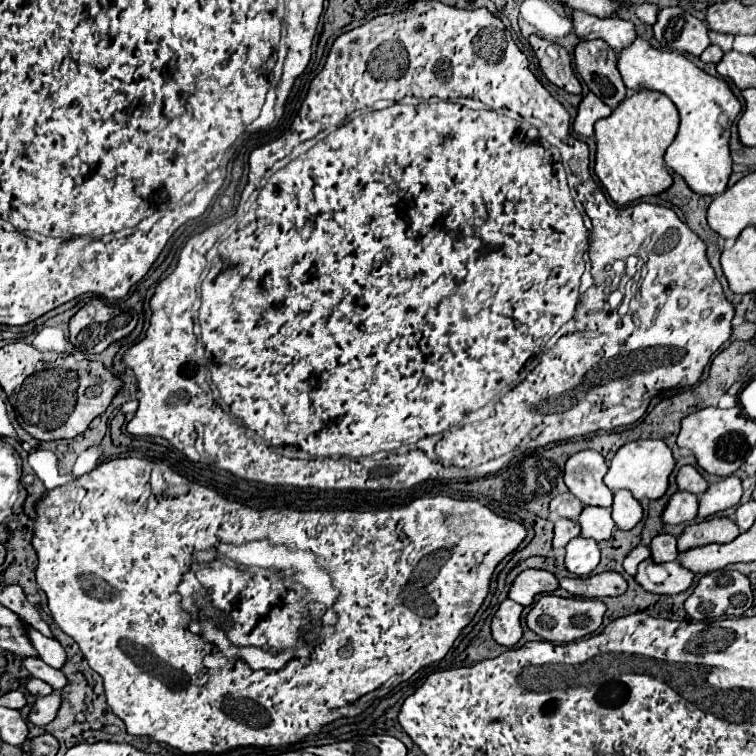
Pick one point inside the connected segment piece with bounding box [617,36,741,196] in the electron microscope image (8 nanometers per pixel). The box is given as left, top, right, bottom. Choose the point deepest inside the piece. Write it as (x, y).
(700, 153)

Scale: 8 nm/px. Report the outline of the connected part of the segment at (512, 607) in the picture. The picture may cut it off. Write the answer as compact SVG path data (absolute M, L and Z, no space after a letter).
M505 600L497 612L497 616L493 618L491 624L491 632L493 638L507 648L513 648L521 638L523 638L523 624L521 624L521 612L523 606L513 602L513 600Z

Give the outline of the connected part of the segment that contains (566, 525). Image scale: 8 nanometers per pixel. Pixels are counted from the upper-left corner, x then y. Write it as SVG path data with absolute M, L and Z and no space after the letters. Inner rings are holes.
M565 518L557 520L557 522L555 522L553 548L555 548L555 550L565 548L565 546L569 544L569 540L573 540L573 538L579 536L579 534L581 534L581 528L579 528L579 524L577 524L575 520L565 520Z

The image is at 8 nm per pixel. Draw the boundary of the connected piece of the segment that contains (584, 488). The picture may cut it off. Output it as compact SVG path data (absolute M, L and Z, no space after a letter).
M581 450L565 464L565 484L585 506L611 508L613 492L603 484L605 458L597 450Z

